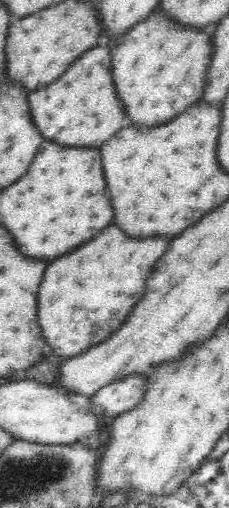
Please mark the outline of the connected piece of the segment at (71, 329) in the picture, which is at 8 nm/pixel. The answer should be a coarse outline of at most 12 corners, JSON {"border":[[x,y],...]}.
{"border":[[105,227],[45,269],[47,353],[73,358],[143,297],[161,237]]}

